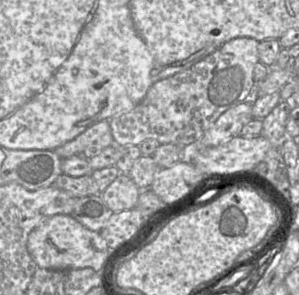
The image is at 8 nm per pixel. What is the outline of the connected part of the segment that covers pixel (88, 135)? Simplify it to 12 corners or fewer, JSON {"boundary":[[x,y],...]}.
{"boundary":[[107,119],[89,126],[54,151],[91,158],[113,145]]}

